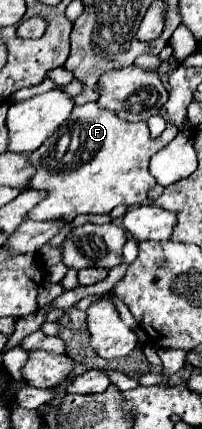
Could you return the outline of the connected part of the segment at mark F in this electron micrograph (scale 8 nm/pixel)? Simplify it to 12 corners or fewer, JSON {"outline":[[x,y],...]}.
{"outline":[[96,103],[74,107],[28,153],[28,219],[64,221],[144,203],[150,139]]}

